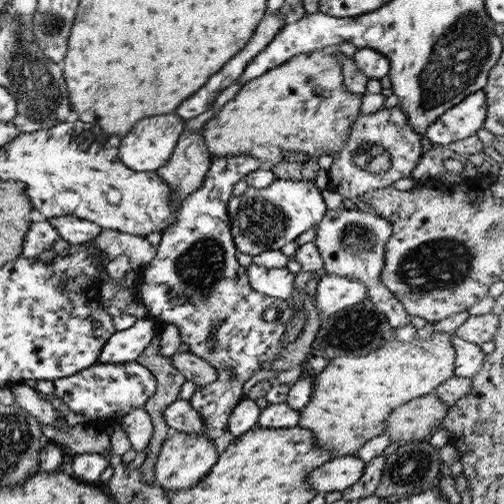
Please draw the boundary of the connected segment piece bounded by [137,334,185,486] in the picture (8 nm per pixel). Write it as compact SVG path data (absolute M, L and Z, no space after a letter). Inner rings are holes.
M157 334L154 336L154 340L146 346L142 354L137 358L138 363L144 365L146 368L149 368L156 377L156 390L154 390L154 396L152 396L152 398L148 400L149 402L145 405L146 411L148 411L148 414L153 422L153 435L152 438L150 438L150 442L148 442L148 446L146 448L146 458L140 466L140 469L142 470L142 480L150 486L156 484L154 480L154 464L157 462L161 446L167 437L172 433L166 419L164 419L164 412L170 404L173 404L175 400L181 398L181 388L185 380L184 375L178 371L176 367L174 367L174 363L169 362L169 357L165 357L162 353L160 353L159 348L160 334Z

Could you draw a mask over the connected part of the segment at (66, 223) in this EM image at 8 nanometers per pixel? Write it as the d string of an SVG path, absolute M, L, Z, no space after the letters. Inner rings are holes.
M72 214L50 217L47 221L56 228L61 238L67 240L70 245L85 244L96 238L102 230L101 226L98 226L96 222L76 218Z

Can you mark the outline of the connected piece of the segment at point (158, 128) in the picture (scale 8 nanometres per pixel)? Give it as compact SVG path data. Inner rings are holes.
M176 112L138 120L134 127L121 138L120 161L135 172L157 171L158 168L165 166L166 162L171 159L172 152L178 145L178 140L186 126L187 120L181 118Z

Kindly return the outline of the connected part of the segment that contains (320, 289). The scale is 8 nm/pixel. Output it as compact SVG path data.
M322 274L318 280L313 304L323 320L334 312L362 302L367 298L367 294L366 284L356 278Z

